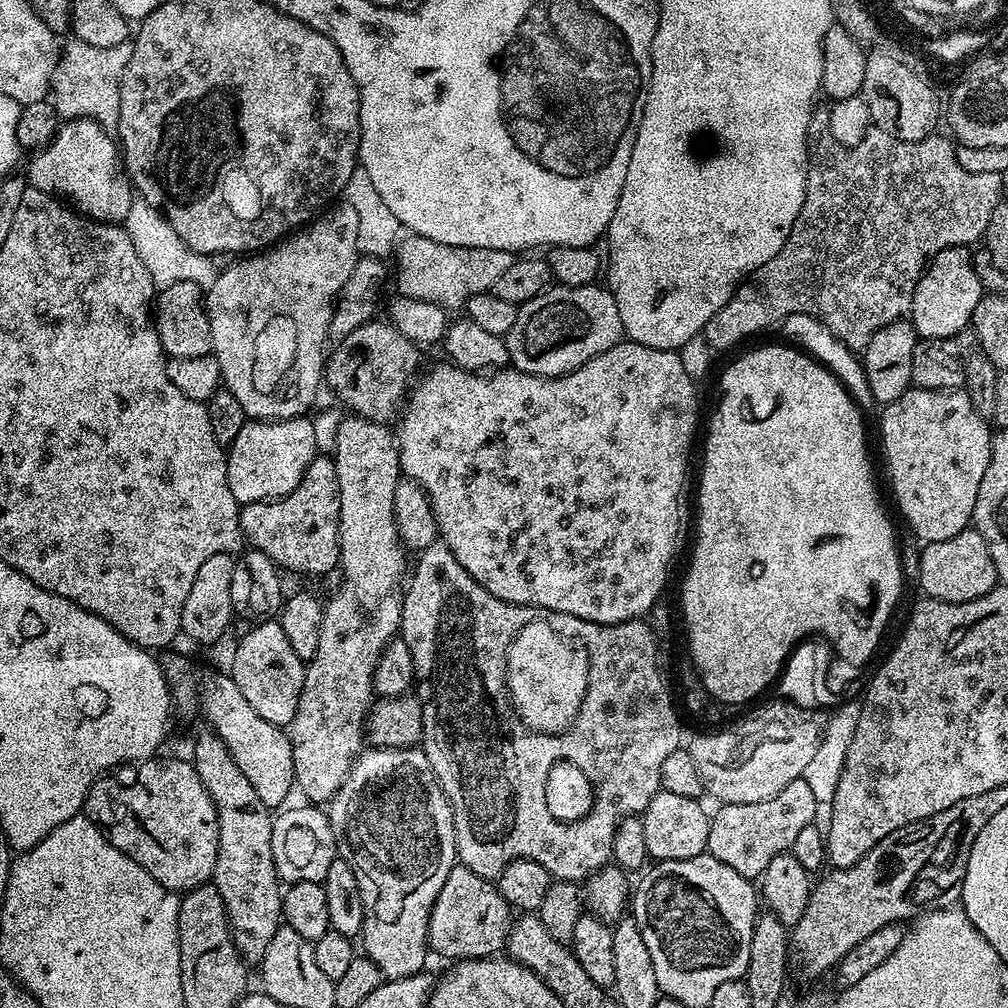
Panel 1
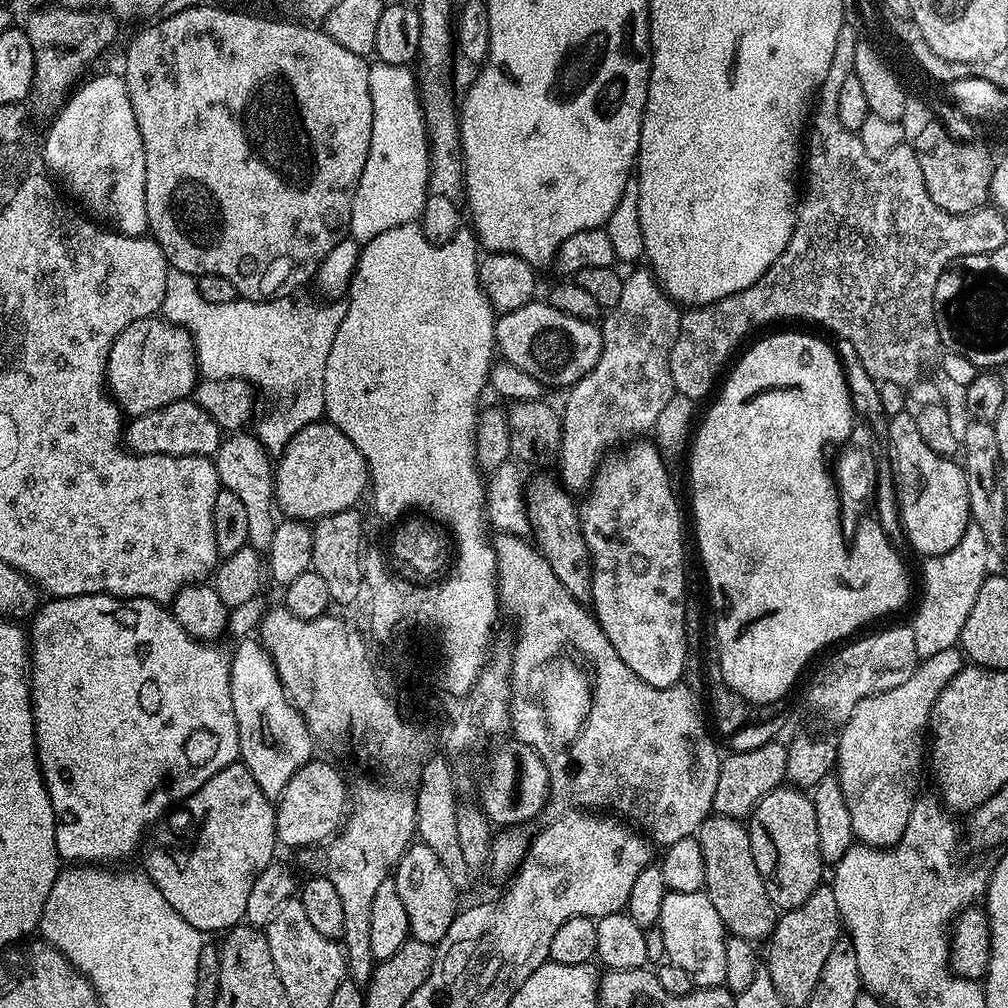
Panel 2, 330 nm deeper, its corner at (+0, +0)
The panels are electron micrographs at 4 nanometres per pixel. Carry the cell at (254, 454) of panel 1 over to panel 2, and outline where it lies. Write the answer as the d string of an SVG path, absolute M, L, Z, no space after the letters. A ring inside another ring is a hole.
M317 422L307 424L279 453L274 468L276 477L275 503L285 517L305 522L315 522L321 516L329 516L359 505L360 495L365 495L370 484L368 463L364 456L332 424Z

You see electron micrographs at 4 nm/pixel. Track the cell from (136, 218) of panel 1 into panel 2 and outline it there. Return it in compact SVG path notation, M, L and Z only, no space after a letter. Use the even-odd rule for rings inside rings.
M169 271L163 319L185 328L196 347L196 367L206 380L246 379L261 393L280 396L276 409L254 428L269 453L279 454L307 424L315 424L324 416L324 375L334 334L346 318L348 305L332 298L328 304L307 304L292 298L257 302L238 298L225 304L211 304L198 294L197 277Z

